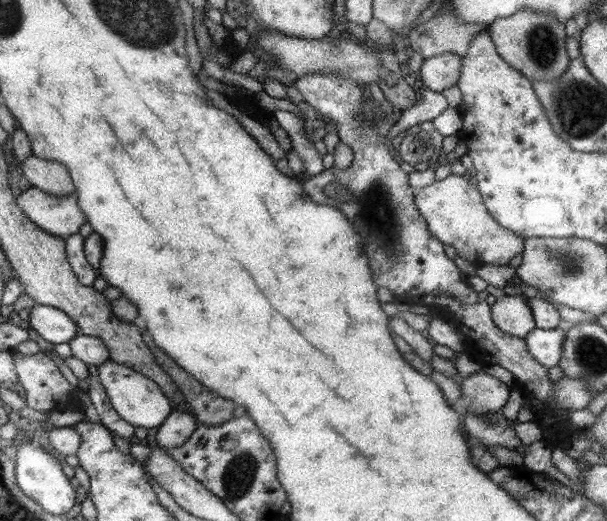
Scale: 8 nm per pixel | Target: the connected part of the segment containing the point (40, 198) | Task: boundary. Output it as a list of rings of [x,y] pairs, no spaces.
[[[31,186],[18,195],[17,204],[20,205],[22,211],[34,224],[40,225],[44,232],[64,240],[79,233],[80,226],[87,221],[86,215],[78,206],[77,194],[75,192],[64,197],[50,196],[39,188]]]

